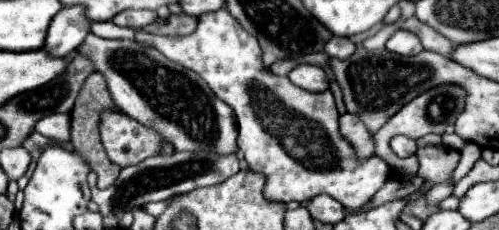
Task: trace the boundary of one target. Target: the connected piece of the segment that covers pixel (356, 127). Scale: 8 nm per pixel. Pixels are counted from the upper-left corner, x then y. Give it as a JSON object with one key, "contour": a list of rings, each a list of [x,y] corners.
{"contour":[[[344,113],[340,117],[340,131],[356,147],[356,153],[360,155],[360,159],[366,159],[366,157],[374,155],[374,135],[360,121],[358,115]]]}

